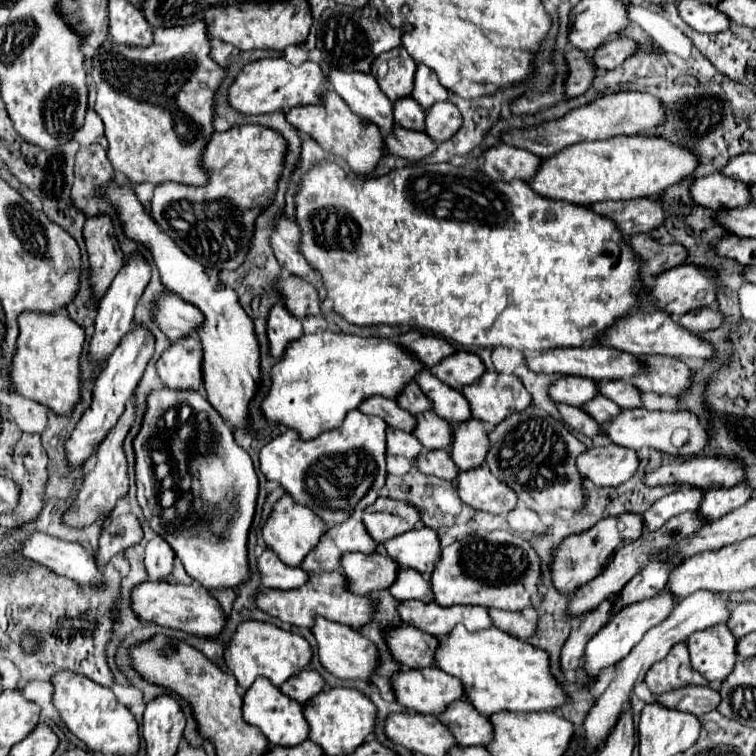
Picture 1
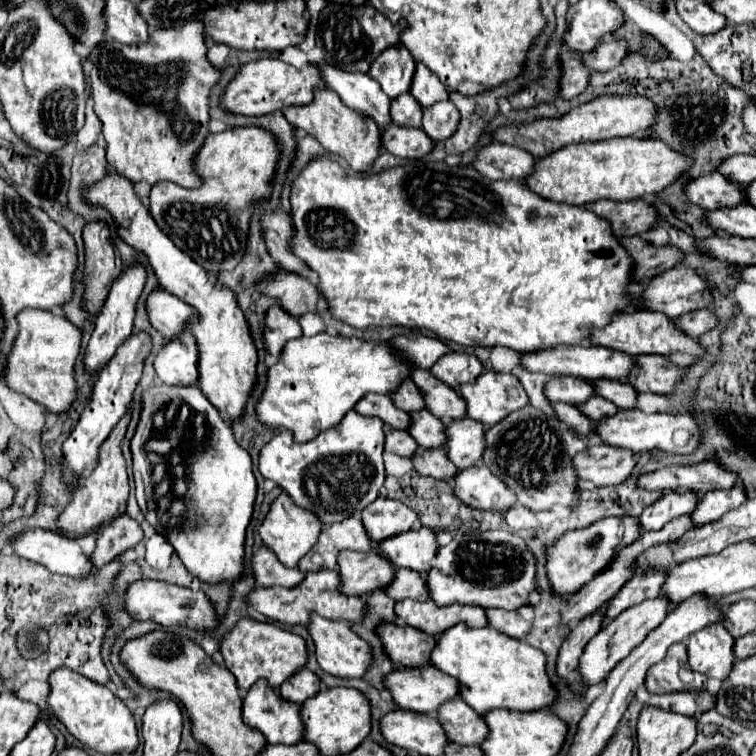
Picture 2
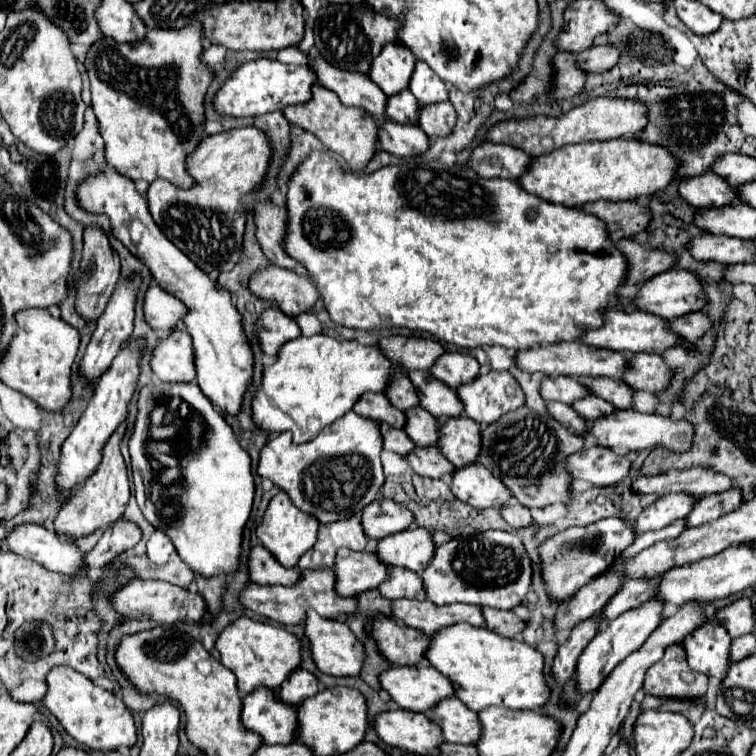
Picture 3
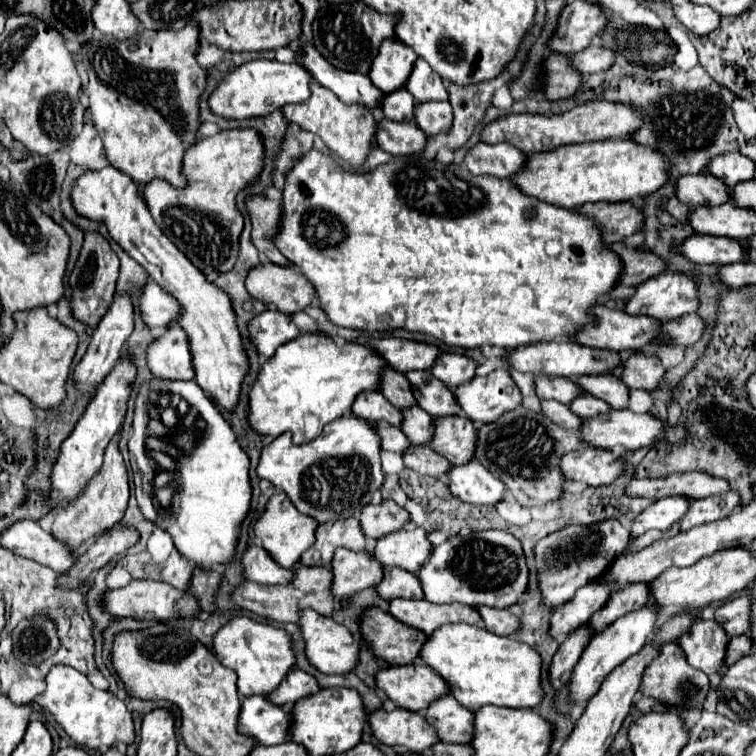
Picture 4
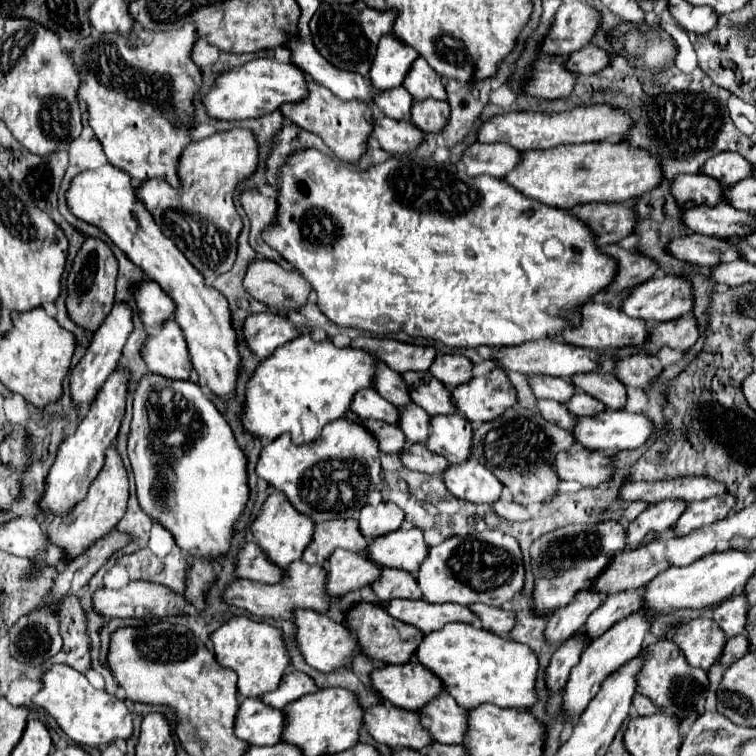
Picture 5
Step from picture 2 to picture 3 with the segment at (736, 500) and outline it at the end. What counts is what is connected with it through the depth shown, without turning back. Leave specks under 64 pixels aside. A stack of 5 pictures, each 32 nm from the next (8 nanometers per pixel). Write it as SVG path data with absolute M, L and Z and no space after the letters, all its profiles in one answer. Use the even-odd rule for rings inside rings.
M730 488L726 492L708 494L704 498L698 498L692 512L686 516L686 520L690 522L688 528L702 526L706 522L714 522L722 514L728 514L730 510L736 510L742 502L744 502L742 490L738 490L738 488Z

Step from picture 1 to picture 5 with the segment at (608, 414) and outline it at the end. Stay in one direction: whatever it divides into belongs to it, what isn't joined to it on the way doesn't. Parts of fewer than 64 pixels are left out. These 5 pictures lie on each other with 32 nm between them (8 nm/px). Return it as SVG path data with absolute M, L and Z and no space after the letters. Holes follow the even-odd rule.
M578 390L578 394L574 394L574 398L570 398L570 402L566 402L566 408L574 414L574 416L594 416L594 414L600 414L606 410L606 406L592 398L590 394L584 394Z

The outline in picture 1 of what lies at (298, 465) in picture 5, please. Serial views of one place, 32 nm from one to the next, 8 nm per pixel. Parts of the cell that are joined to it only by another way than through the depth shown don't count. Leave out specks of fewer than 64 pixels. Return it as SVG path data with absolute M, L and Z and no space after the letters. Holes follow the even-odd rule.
M352 410L338 430L322 432L312 440L302 440L298 432L286 430L260 450L260 470L290 492L298 504L308 506L328 526L336 526L378 498L386 478L386 428L382 418Z

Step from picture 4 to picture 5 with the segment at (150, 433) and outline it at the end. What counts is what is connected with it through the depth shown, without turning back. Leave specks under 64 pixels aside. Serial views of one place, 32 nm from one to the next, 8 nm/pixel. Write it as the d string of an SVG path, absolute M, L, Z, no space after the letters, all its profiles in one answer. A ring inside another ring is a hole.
M148 374L146 378L140 380L138 390L134 394L134 418L132 418L130 438L128 438L128 456L130 456L132 472L134 472L134 478L136 478L136 496L138 496L138 502L142 506L142 510L146 512L146 516L150 516L154 522L164 526L174 536L176 546L184 554L188 554L190 558L202 558L202 560L208 560L208 562L216 562L218 558L222 558L222 556L226 556L230 552L232 536L234 536L234 524L242 516L242 512L246 508L246 502L250 498L248 474L246 474L248 460L246 460L244 452L240 450L240 446L236 444L232 428L222 418L222 414L216 410L216 406L210 402L210 398L206 398L206 394L202 392L202 388L196 382L190 382L190 380L166 380L166 378L158 378L156 374Z

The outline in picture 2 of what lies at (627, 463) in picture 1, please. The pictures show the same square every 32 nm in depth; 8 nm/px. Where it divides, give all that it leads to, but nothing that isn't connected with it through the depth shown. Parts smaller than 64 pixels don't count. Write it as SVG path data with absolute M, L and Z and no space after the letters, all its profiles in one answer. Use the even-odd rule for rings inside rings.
M610 444L588 446L574 456L574 468L580 480L590 480L596 486L622 484L636 468L632 450L622 450Z

